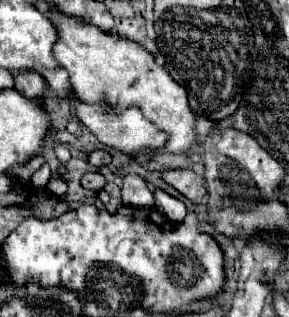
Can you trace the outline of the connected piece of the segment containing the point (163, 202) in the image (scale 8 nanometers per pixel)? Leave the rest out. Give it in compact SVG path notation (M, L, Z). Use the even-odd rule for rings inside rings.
M156 189L154 199L156 199L156 207L158 207L172 223L182 223L182 219L186 217L188 209L186 209L186 205L184 205L180 199L170 197L168 193L164 193L164 191L160 191L160 189Z

